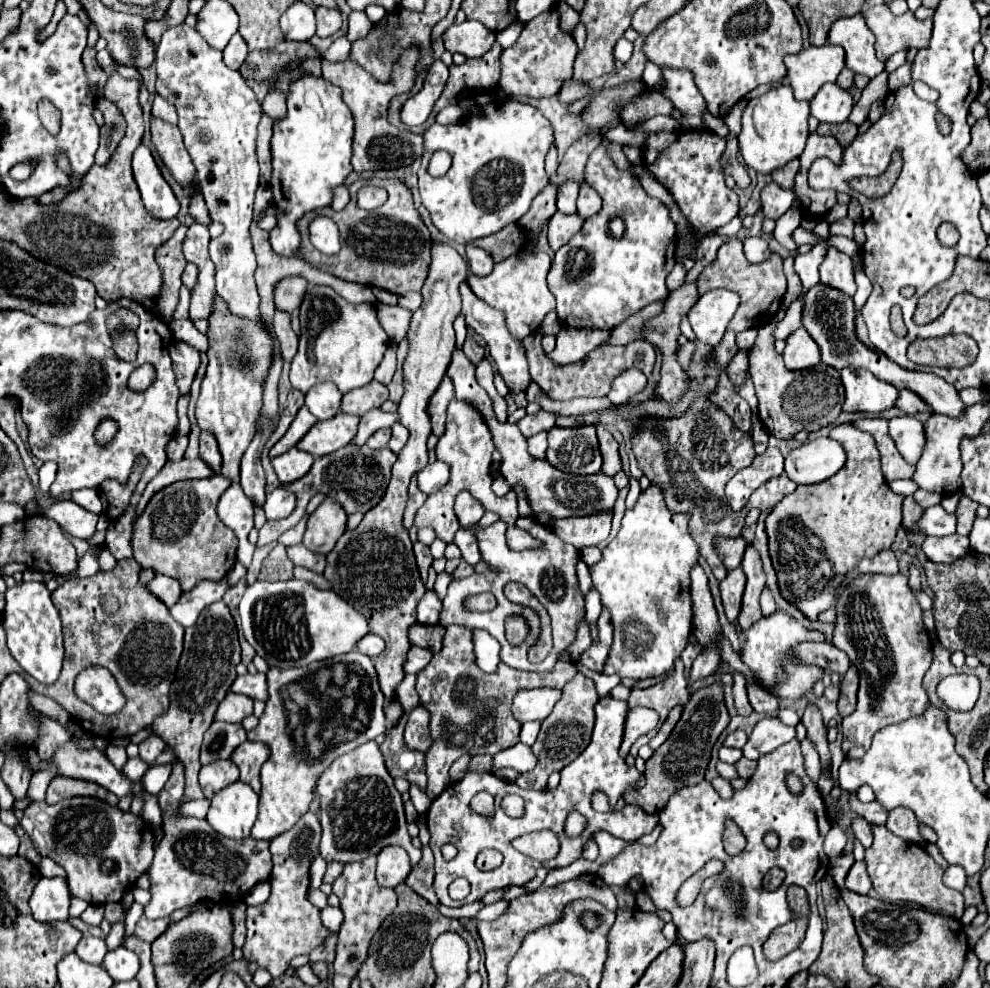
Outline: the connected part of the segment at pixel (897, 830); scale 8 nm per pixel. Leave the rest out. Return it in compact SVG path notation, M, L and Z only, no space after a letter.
M895 808L889 812L887 824L885 824L895 836L901 836L903 840L909 842L924 842L923 837L917 832L917 818L908 808Z

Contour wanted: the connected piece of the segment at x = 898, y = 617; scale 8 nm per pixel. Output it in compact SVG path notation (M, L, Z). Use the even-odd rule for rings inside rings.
M861 574L861 578L855 578L849 582L849 586L841 586L837 598L835 598L835 630L833 630L833 646L843 650L851 664L857 666L859 672L859 700L857 708L851 716L843 718L843 754L847 758L863 758L865 752L871 746L871 738L877 730L889 724L903 722L911 716L919 716L927 710L929 698L923 688L923 674L929 670L933 662L931 654L931 640L921 620L921 606L911 590L905 576L895 574Z

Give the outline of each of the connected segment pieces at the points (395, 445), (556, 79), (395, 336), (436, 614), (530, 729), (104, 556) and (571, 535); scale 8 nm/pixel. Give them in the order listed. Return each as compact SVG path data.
M395 422L393 426L391 426L391 430L393 430L393 436L391 436L391 440L389 440L389 448L397 454L403 446L405 446L405 442L407 442L407 430L399 424L399 422Z
M549 10L545 14L539 14L523 26L523 32L517 42L501 52L499 90L503 90L507 96L523 94L531 98L551 98L559 92L561 84L573 76L575 54L575 38L561 28L557 12Z
M379 304L377 306L379 312L379 322L383 326L383 330L389 334L389 338L399 344L405 338L405 330L409 328L411 322L411 310L401 308L401 306L385 306Z
M427 590L417 606L417 622L425 626L441 626L441 598L435 590Z
M525 722L521 726L521 734L519 734L520 742L527 744L527 746L533 746L535 738L537 738L537 732L540 731L541 722Z
M101 548L97 554L97 562L99 562L99 570L113 570L117 560L107 552L107 548Z
M591 514L589 518L563 518L553 522L553 532L567 544L577 548L597 546L607 540L611 530L611 514Z

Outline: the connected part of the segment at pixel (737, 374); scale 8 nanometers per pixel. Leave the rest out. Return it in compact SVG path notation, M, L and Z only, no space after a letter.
M739 350L739 354L729 362L727 372L737 388L745 382L745 372L747 372L747 352L745 350Z

